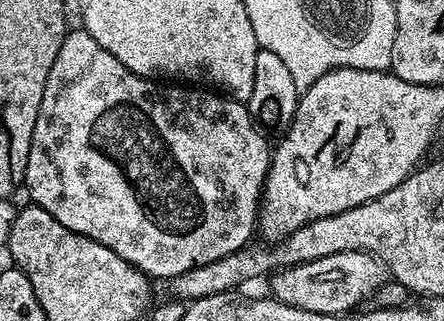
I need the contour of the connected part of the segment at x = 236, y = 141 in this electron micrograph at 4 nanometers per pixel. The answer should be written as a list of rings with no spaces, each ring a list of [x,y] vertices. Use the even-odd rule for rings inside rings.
[[[84,29],[66,30],[63,45],[59,45],[59,53],[55,53],[55,63],[47,73],[43,101],[39,101],[39,117],[35,121],[35,133],[31,133],[31,153],[27,153],[23,184],[24,190],[29,190],[29,195],[33,198],[30,200],[36,206],[47,209],[47,213],[51,213],[51,217],[55,217],[59,225],[67,225],[67,229],[91,241],[99,241],[99,245],[107,245],[111,253],[119,253],[123,261],[158,281],[187,273],[187,269],[195,269],[211,261],[219,261],[252,240],[249,238],[255,235],[255,228],[259,223],[259,208],[263,202],[265,179],[269,175],[271,162],[271,147],[265,144],[265,139],[261,136],[262,128],[246,104],[213,89],[185,85],[180,88],[182,91],[164,91],[161,87],[164,86],[158,85],[154,80],[131,73],[131,69],[127,69],[123,61],[111,57],[111,53],[107,53],[107,49],[103,49],[103,45],[99,45],[99,41],[91,37],[91,33]]]

